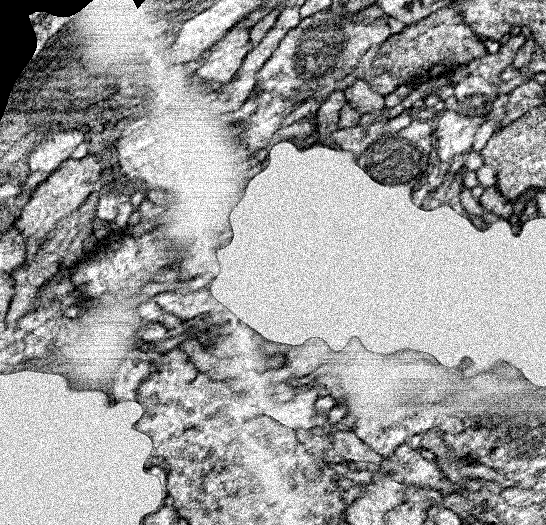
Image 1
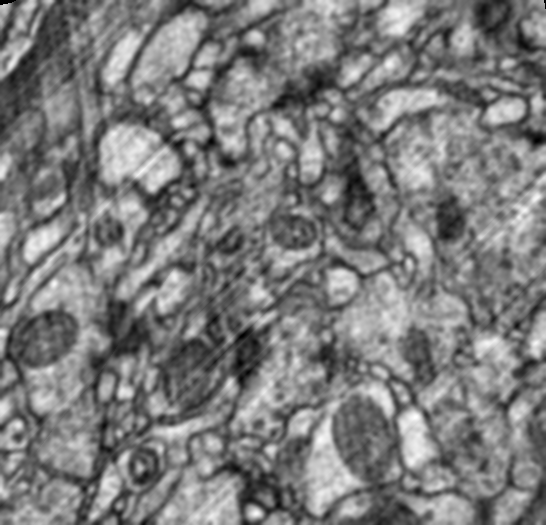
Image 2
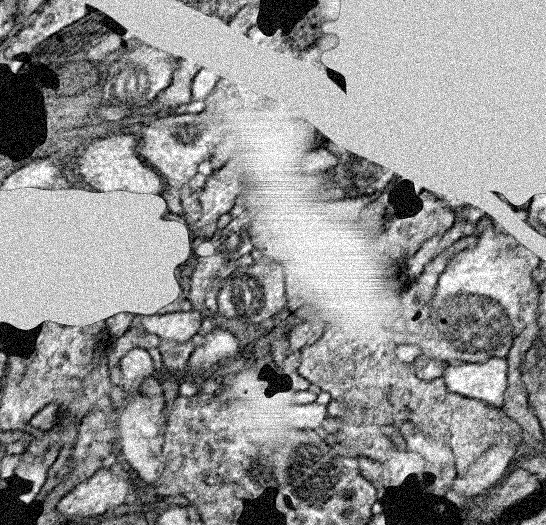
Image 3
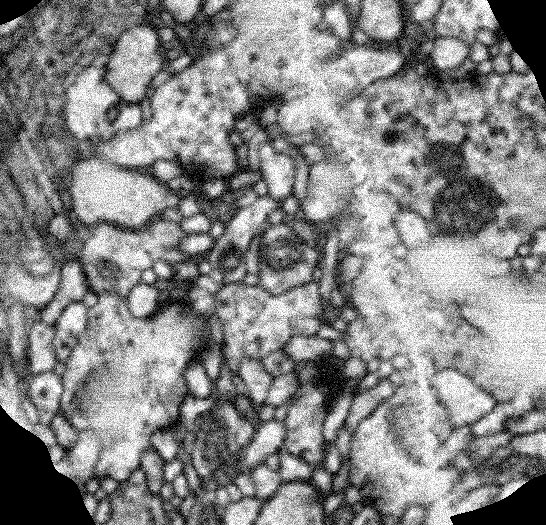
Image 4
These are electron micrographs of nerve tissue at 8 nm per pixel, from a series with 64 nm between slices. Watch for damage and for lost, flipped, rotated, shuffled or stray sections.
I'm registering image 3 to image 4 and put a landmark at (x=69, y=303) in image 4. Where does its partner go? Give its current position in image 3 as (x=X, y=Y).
(x=190, y=85)

